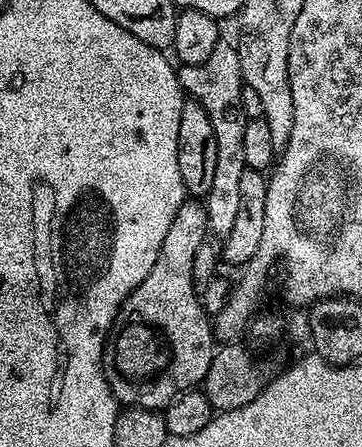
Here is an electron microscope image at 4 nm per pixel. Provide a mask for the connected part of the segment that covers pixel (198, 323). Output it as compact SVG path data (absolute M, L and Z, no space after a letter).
M187 198L176 209L172 225L164 236L164 245L156 257L156 265L148 269L148 277L136 285L136 289L122 303L118 315L110 327L106 341L106 350L102 353L102 374L106 376L114 398L123 408L147 407L150 411L162 411L174 398L185 391L193 391L204 381L208 365L216 350L216 336L211 316L202 308L199 292L194 290L192 277L192 260L196 249L207 242L206 208L197 198Z

